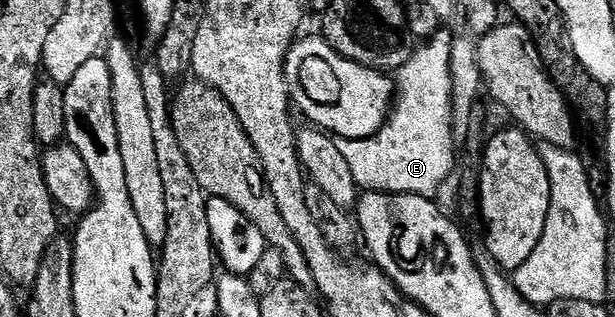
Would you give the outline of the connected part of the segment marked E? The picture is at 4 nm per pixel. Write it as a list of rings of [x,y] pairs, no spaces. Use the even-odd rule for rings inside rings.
[[[434,38],[427,46],[419,45],[402,69],[396,74],[396,101],[387,118],[371,138],[335,137],[336,148],[340,148],[344,160],[348,160],[348,168],[352,168],[352,176],[359,187],[366,192],[383,194],[424,194],[434,193],[445,184],[454,170],[454,113],[452,112],[452,76],[450,68],[450,42],[446,38]]]

